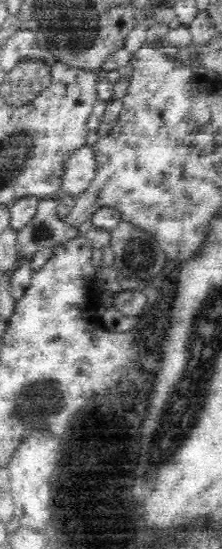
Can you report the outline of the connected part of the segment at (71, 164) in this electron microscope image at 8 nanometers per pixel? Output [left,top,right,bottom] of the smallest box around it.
[59,145,95,196]

